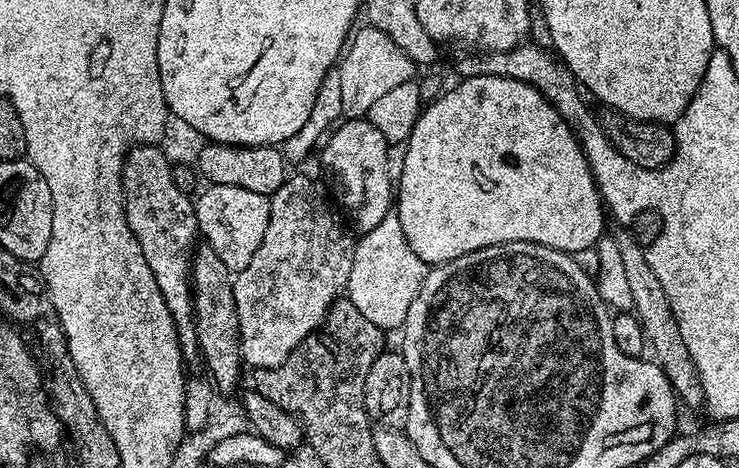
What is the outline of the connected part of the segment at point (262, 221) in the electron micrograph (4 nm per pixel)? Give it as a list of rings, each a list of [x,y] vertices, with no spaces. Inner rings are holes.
[[[208,184],[200,197],[195,197],[196,226],[203,243],[214,250],[218,258],[222,258],[228,271],[235,274],[250,266],[250,258],[262,246],[262,237],[266,235],[266,226],[270,222],[271,199],[262,194],[254,194],[254,190],[242,190],[242,186],[222,186]]]

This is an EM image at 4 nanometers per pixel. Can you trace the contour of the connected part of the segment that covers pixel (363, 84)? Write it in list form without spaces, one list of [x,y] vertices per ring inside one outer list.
[[[371,26],[363,27],[357,27],[351,33],[338,61],[342,78],[342,110],[348,118],[367,117],[377,98],[383,98],[387,92],[394,90],[394,86],[402,86],[402,82],[414,76],[412,60],[387,34]]]

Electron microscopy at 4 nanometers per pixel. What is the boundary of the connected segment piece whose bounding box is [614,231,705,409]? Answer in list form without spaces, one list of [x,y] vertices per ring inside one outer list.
[[[627,231],[615,233],[614,239],[618,246],[618,252],[622,256],[623,269],[626,270],[627,285],[633,298],[632,307],[634,315],[639,320],[650,356],[661,370],[666,374],[673,392],[676,393],[679,403],[688,408],[705,407],[704,387],[701,386],[700,375],[686,350],[686,342],[682,342],[682,334],[676,325],[676,319],[672,314],[666,294],[662,290],[662,284],[658,278],[654,278],[653,271],[644,257],[645,249]]]

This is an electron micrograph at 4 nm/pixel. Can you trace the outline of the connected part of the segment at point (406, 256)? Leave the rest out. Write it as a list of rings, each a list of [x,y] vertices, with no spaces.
[[[393,210],[374,226],[374,230],[363,233],[355,241],[352,253],[352,269],[346,289],[347,299],[358,306],[358,311],[374,326],[385,330],[403,329],[406,314],[410,314],[410,306],[414,298],[418,298],[418,290],[422,290],[424,280],[430,271],[429,265],[410,250],[406,236],[402,234],[402,224],[398,214]]]

